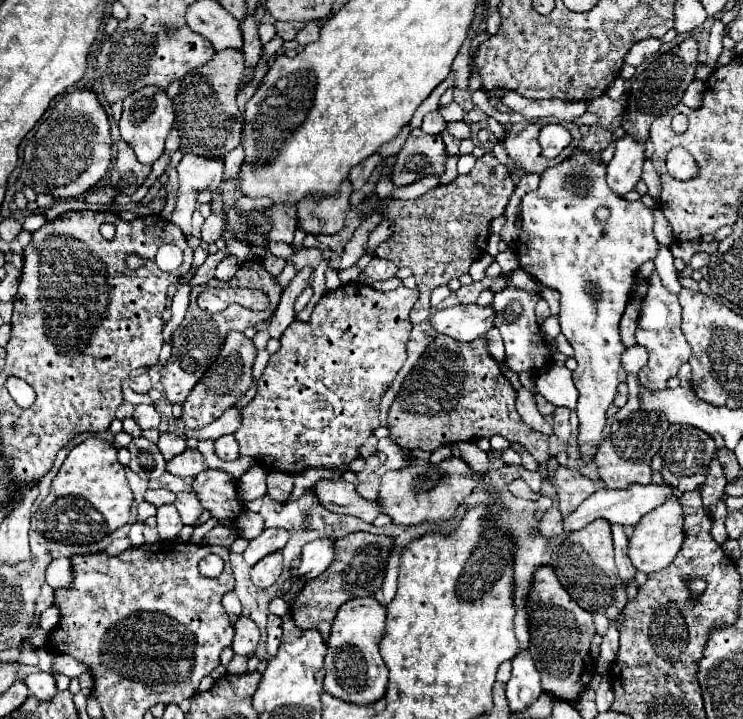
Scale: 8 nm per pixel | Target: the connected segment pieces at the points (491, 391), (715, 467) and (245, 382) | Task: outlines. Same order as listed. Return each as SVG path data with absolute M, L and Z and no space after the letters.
M436 336L426 352L418 358L416 366L412 368L412 372L406 376L406 380L402 382L400 392L396 394L394 402L390 404L388 410L388 430L390 430L390 440L394 440L398 446L414 450L428 450L434 452L438 446L442 444L454 444L454 442L472 442L476 438L490 438L494 434L506 438L510 444L520 444L524 446L540 464L544 460L548 460L548 436L534 432L532 428L528 428L522 418L518 416L516 408L514 408L514 400L516 400L516 390L512 388L512 384L504 378L504 374L500 372L500 366L496 364L496 360L492 360L486 352L486 342L484 338L476 338L474 342L462 344L458 340L450 340L448 336Z
M714 458L710 462L710 470L706 476L706 482L700 486L700 494L702 494L702 504L706 510L714 510L718 500L724 496L724 486L726 486L726 478L722 472L720 462Z
M228 332L228 338L224 342L224 348L222 348L218 360L208 368L206 376L194 386L194 390L182 404L184 424L188 428L208 426L212 420L220 418L224 414L224 410L228 410L232 404L236 404L246 394L246 390L252 386L254 358L256 358L254 342L250 338L246 338L242 332Z

